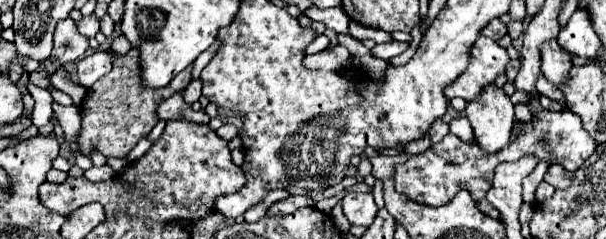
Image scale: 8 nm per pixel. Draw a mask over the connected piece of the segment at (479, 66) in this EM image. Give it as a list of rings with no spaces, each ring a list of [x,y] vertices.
[[[478,35],[474,47],[470,47],[468,67],[454,83],[450,83],[450,87],[446,87],[444,95],[448,99],[462,97],[466,101],[474,101],[486,85],[494,83],[494,79],[506,71],[508,61],[510,57],[506,49],[492,39]]]

